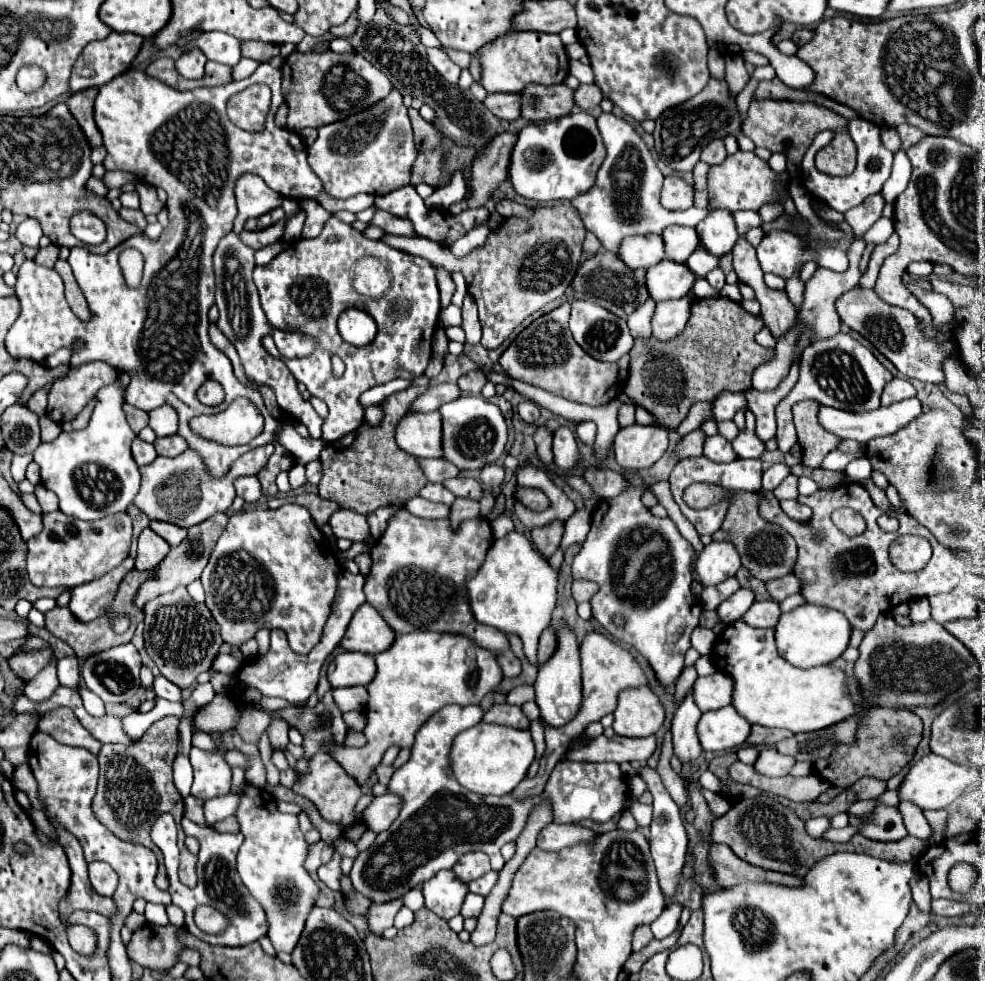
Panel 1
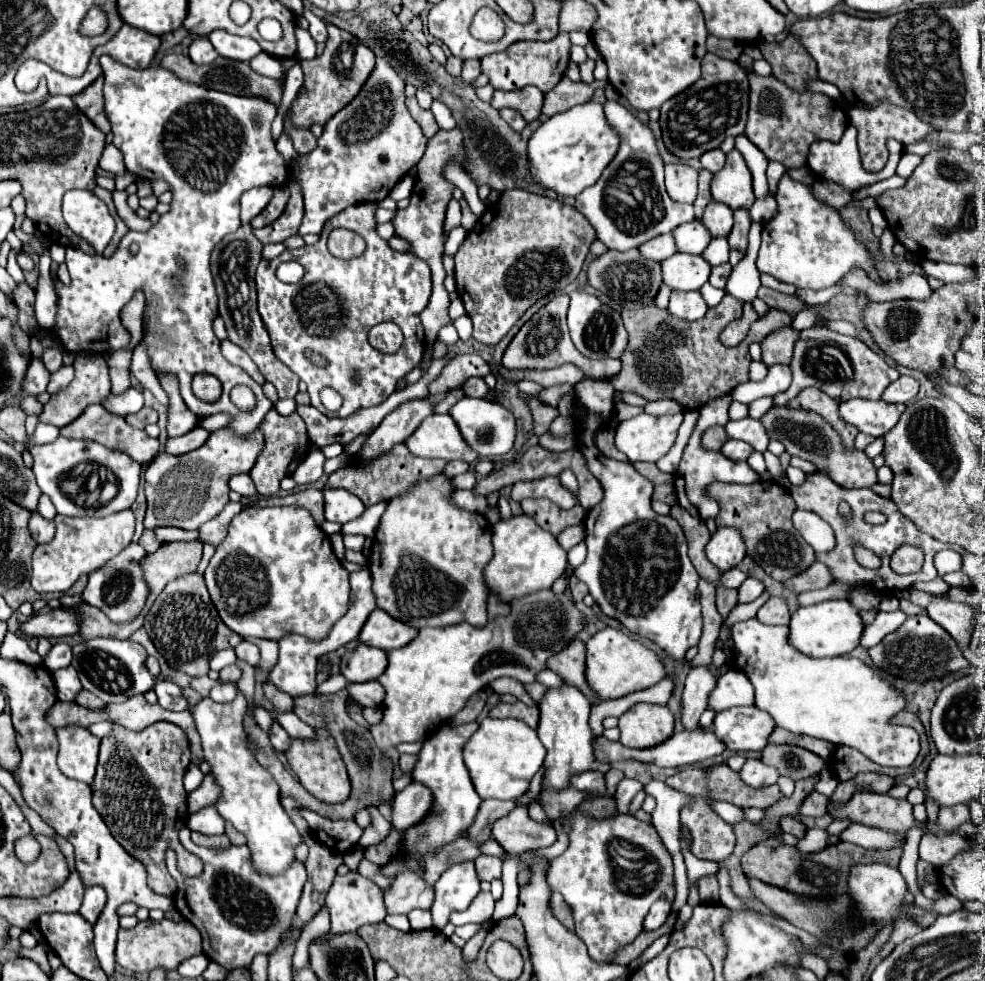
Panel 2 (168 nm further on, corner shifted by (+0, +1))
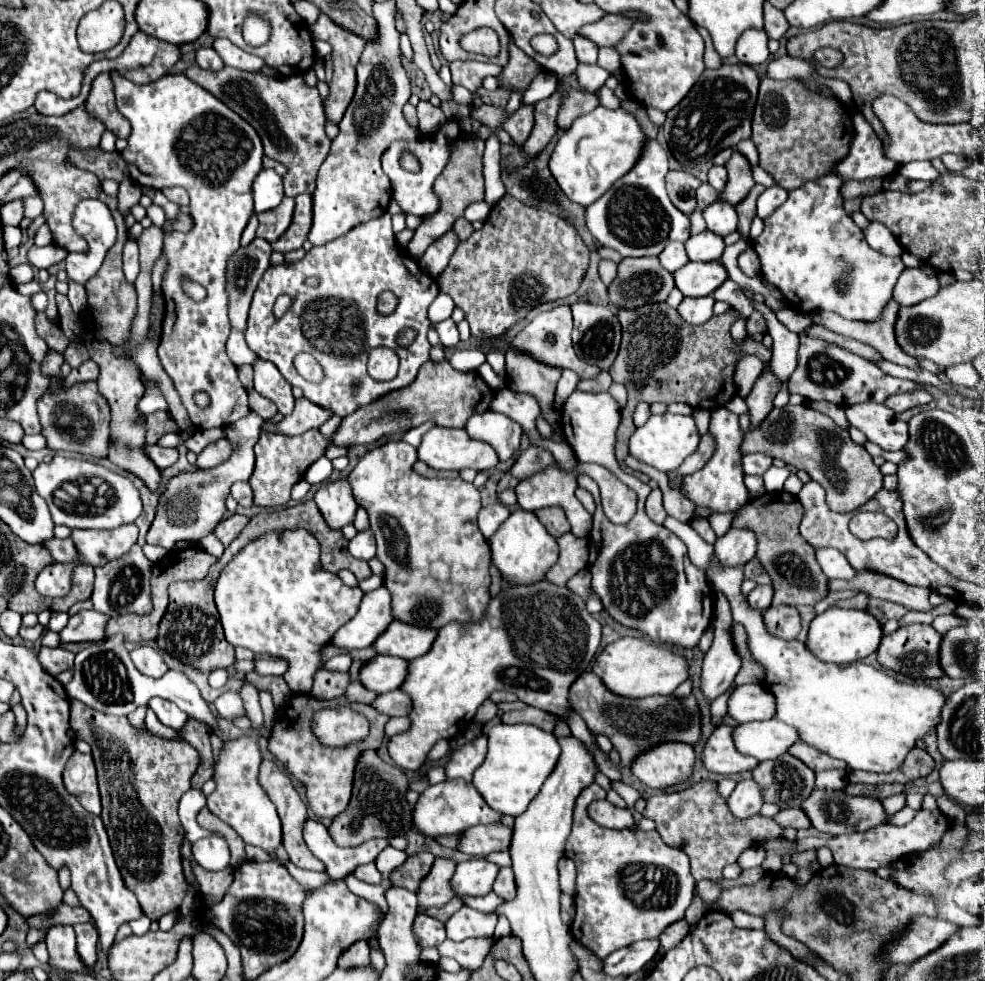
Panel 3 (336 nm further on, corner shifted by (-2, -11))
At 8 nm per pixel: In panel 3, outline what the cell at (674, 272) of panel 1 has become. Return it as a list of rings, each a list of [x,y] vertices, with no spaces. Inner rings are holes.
[[[688,262],[674,272],[678,290],[684,296],[708,296],[728,278],[722,262]]]

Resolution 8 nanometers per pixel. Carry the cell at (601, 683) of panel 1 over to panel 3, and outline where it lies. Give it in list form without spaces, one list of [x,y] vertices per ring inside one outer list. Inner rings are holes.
[[[618,638],[608,644],[594,660],[594,674],[602,678],[608,690],[624,698],[646,698],[654,694],[672,694],[684,680],[688,680],[688,660],[668,648],[654,646],[642,638]]]

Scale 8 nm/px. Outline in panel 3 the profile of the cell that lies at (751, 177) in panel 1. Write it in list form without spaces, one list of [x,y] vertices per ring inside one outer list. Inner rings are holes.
[[[734,148],[732,158],[726,162],[726,170],[728,170],[728,184],[726,184],[724,192],[720,194],[720,198],[730,202],[732,206],[736,206],[738,200],[746,198],[746,194],[754,186],[752,172],[750,172],[750,162]]]

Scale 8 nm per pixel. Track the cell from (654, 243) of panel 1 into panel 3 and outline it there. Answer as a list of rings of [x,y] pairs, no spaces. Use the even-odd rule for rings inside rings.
[[[670,242],[658,258],[668,272],[676,272],[678,268],[682,268],[684,264],[690,262],[686,248],[684,248],[684,242]]]

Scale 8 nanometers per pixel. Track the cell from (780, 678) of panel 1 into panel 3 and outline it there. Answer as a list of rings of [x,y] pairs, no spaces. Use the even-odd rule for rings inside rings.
[[[666,516],[662,526],[686,542],[690,560],[706,572],[708,582],[716,590],[722,590],[730,598],[733,620],[744,626],[754,660],[766,668],[764,684],[776,698],[776,718],[800,730],[802,742],[806,740],[810,746],[830,754],[832,758],[844,760],[852,770],[892,772],[902,766],[906,754],[916,746],[916,742],[938,726],[940,710],[948,700],[946,694],[928,684],[898,682],[864,662],[848,666],[822,662],[798,640],[788,642],[768,634],[762,622],[762,612],[748,608],[740,592],[740,584],[744,580],[742,568],[708,568],[714,548],[704,542],[690,524]]]

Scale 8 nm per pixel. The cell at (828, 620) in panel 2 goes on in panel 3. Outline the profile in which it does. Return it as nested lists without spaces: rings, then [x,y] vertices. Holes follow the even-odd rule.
[[[828,608],[824,614],[818,614],[810,622],[808,632],[808,650],[822,658],[824,662],[834,664],[852,664],[876,652],[882,640],[882,626],[868,610],[846,610],[846,608]]]

